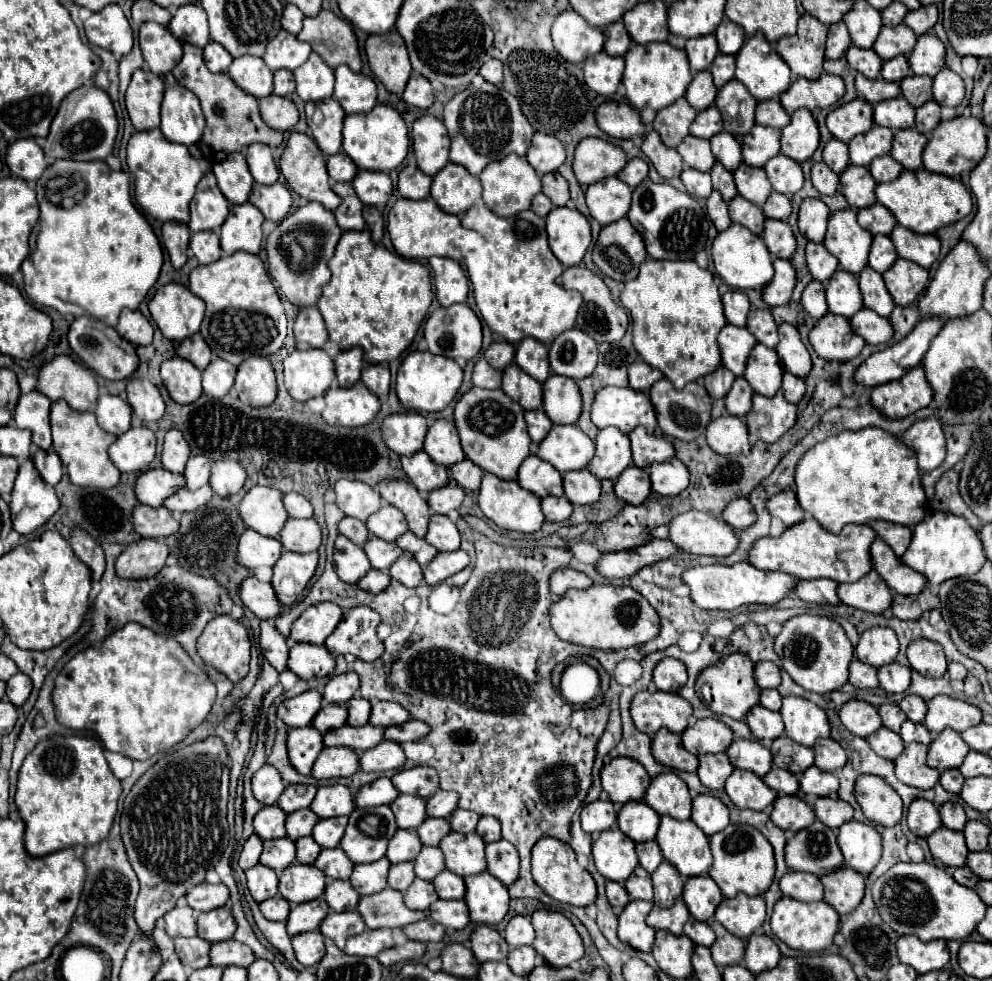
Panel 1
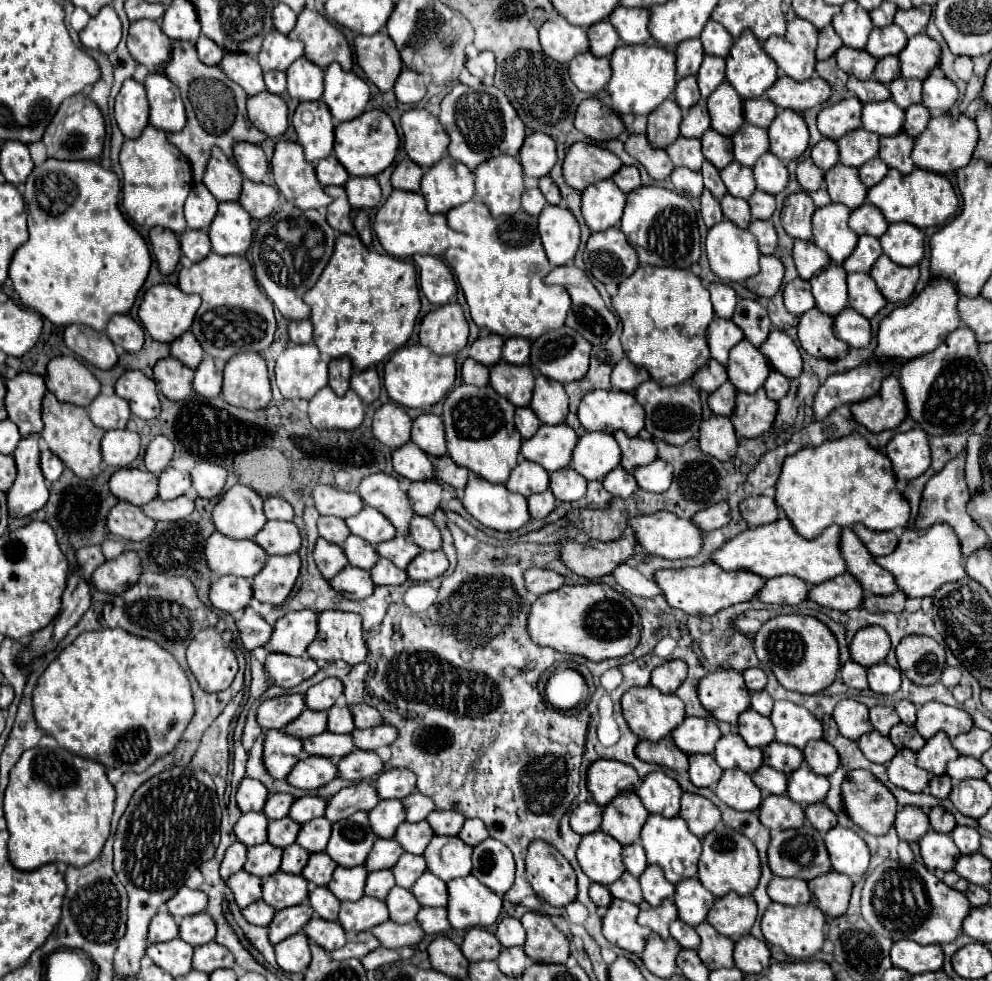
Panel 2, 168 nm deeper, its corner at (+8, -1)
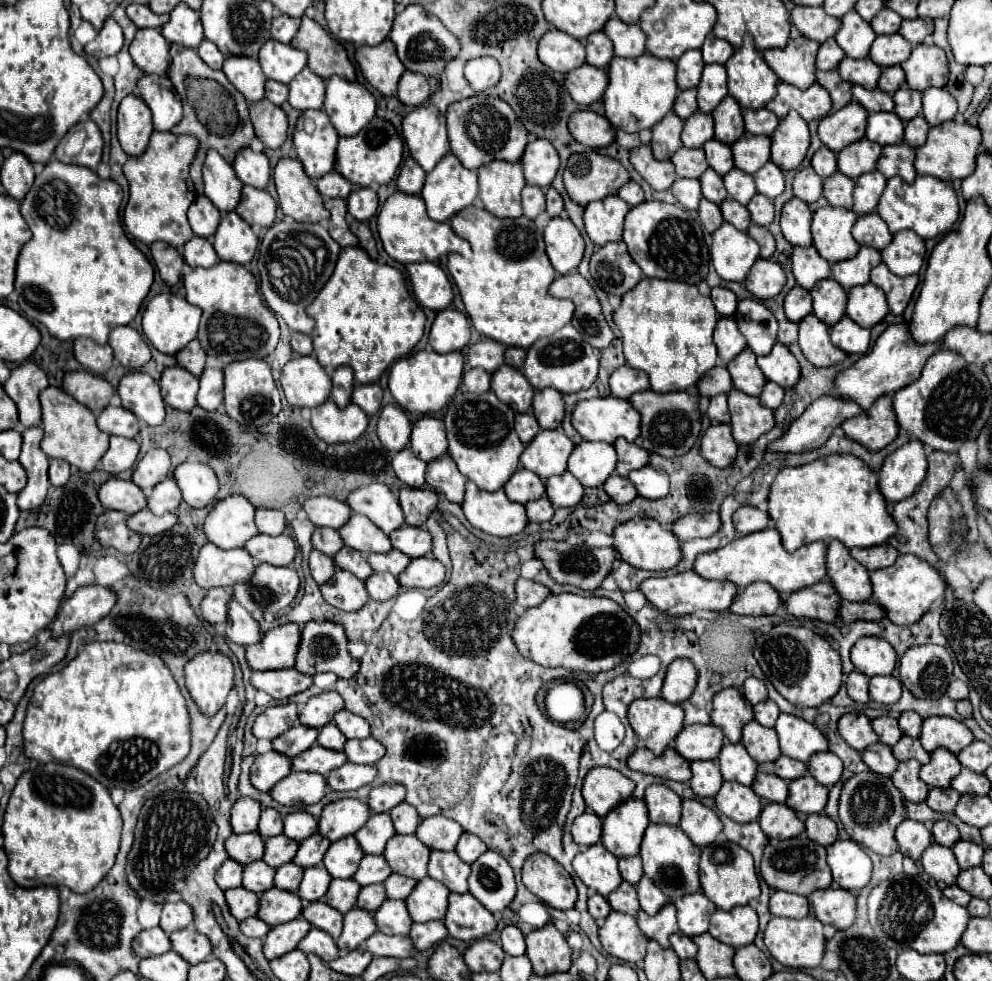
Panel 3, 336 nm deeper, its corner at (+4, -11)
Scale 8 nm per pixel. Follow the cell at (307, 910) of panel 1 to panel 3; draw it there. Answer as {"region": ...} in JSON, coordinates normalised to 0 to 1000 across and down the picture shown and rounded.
{"region":[[[298,936],[288,942],[272,946],[266,958],[268,979],[276,979],[286,975],[288,970],[294,970],[300,964],[300,960],[310,952],[310,948],[313,948],[313,942],[306,936]]]}

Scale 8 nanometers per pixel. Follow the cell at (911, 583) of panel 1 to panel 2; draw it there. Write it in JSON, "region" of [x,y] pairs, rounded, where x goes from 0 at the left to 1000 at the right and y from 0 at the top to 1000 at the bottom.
{"region":[[[851,538],[847,548],[849,548],[847,557],[851,571],[855,575],[855,583],[869,595],[869,599],[885,608],[901,606],[903,593],[899,585],[895,585],[895,581],[891,581],[881,573],[879,565],[875,565],[875,561],[871,561],[871,555],[867,555],[867,548],[863,548],[863,544],[857,538]]]}

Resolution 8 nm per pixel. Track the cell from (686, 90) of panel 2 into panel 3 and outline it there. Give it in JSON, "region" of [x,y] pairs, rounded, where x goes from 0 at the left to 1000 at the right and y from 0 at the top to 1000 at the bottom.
{"region":[[[688,92],[681,100],[681,106],[679,106],[679,116],[685,118],[688,122],[692,122],[694,118],[698,118],[700,114],[704,112],[704,106],[702,106],[702,92]]]}

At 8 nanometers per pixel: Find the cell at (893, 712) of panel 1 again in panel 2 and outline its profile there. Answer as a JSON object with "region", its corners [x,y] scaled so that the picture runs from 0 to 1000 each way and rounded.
{"region":[[[881,720],[881,722],[877,722],[877,736],[879,736],[881,744],[895,750],[897,742],[903,740],[907,736],[907,732],[899,720]]]}

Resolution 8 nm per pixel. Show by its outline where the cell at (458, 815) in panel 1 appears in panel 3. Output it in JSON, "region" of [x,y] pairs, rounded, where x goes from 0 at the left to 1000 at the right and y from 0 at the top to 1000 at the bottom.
{"region":[[[448,832],[427,834],[419,844],[419,852],[421,856],[425,856],[425,860],[429,860],[433,866],[448,866],[448,869],[458,866],[466,848],[468,846],[462,838]]]}

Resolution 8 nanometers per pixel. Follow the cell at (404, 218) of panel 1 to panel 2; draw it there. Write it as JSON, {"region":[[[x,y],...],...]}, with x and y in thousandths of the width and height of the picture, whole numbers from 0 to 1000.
{"region":[[[397,194],[393,198],[389,208],[379,218],[377,234],[379,234],[379,241],[381,241],[383,249],[387,251],[387,255],[399,263],[413,263],[417,259],[446,261],[452,253],[466,251],[466,247],[468,247],[468,239],[458,236],[452,230],[450,220],[431,218],[425,198],[407,196],[407,194]]]}

